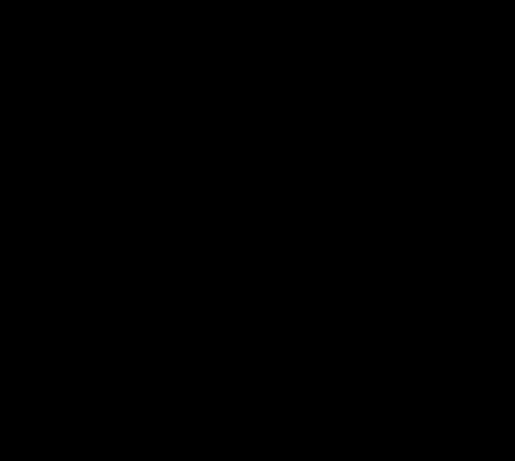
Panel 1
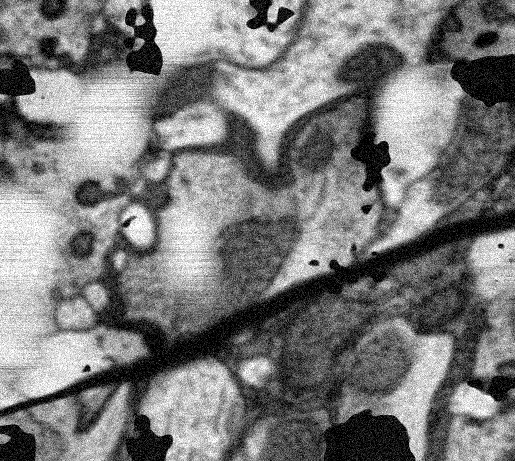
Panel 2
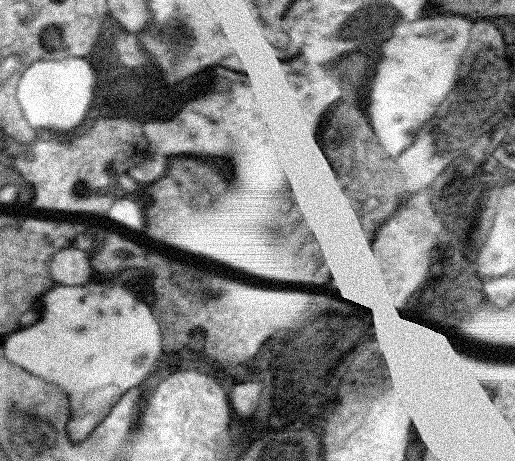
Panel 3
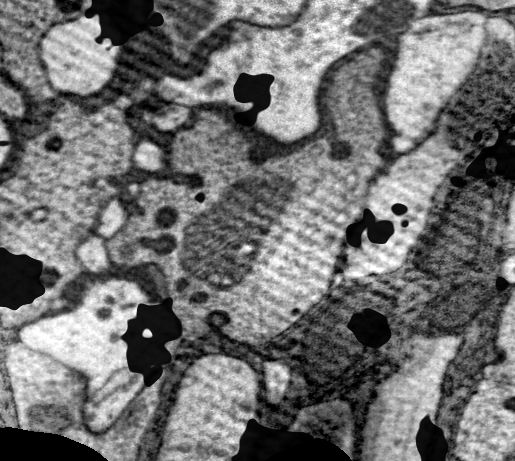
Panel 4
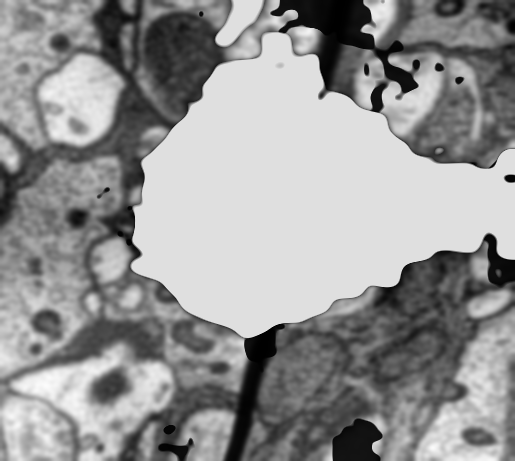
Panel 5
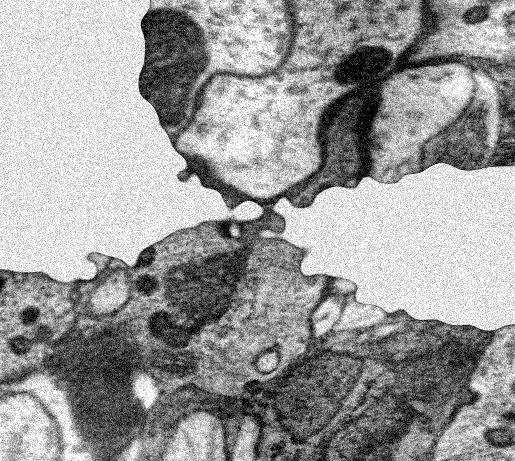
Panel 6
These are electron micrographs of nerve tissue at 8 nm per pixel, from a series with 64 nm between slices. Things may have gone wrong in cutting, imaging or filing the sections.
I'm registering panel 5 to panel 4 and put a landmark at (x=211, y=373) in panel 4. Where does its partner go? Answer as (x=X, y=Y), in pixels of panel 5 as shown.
(x=208, y=418)

